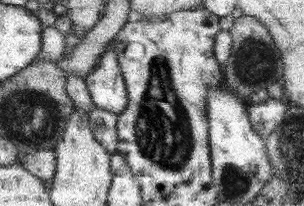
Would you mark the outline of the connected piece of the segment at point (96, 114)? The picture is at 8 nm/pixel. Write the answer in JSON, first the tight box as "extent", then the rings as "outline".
{"extent":[90,107,119,156],"outline":[[[95,107],[90,112],[90,127],[94,131],[94,137],[99,143],[114,156],[118,152],[119,145],[119,115],[112,111]]]}

